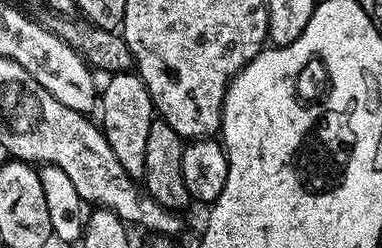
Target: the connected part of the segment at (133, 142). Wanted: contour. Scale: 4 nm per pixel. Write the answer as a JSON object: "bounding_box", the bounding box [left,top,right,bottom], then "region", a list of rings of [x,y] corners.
{"bounding_box":[99,71,155,181],"region":[[[136,71],[115,72],[99,92],[99,127],[107,138],[107,146],[119,158],[123,170],[132,180],[140,181],[145,175],[147,133],[151,130],[155,119],[155,109],[151,102],[151,94],[147,86],[141,81]]]}

